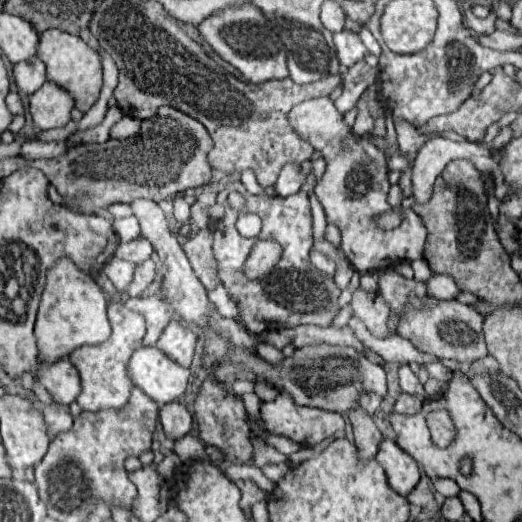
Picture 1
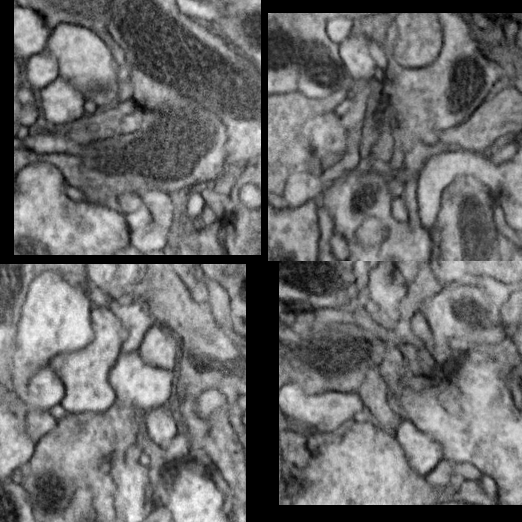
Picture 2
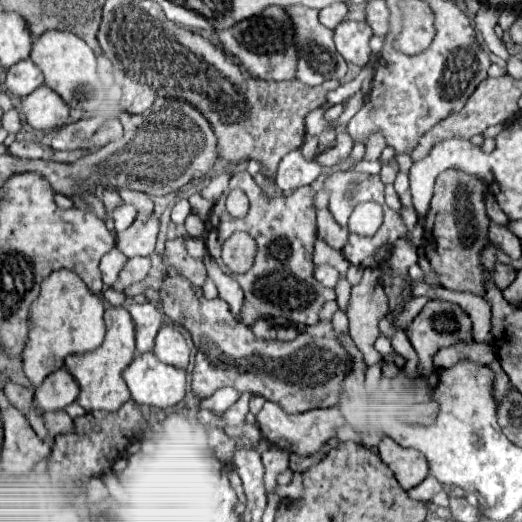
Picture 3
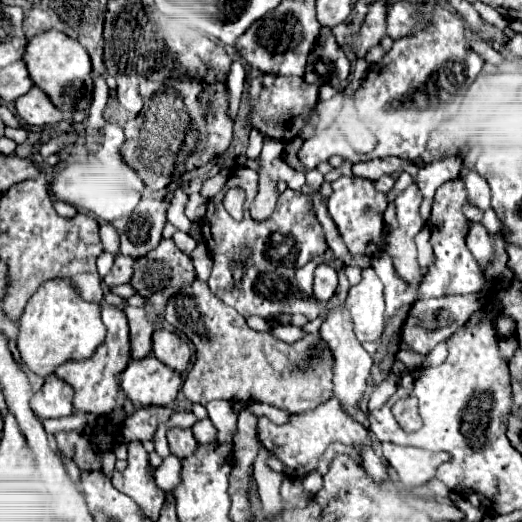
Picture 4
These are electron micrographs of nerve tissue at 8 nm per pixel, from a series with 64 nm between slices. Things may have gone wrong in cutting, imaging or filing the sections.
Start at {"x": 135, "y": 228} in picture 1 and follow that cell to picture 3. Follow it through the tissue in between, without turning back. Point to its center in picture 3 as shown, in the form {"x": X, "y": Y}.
{"x": 126, "y": 215}

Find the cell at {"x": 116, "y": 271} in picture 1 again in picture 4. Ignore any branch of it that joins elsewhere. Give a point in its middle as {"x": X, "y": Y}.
{"x": 105, "y": 262}

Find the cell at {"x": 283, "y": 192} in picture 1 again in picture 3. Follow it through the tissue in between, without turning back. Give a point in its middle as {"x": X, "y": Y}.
{"x": 295, "y": 172}

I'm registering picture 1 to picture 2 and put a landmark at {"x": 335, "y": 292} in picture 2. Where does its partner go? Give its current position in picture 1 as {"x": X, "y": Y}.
{"x": 317, "y": 309}

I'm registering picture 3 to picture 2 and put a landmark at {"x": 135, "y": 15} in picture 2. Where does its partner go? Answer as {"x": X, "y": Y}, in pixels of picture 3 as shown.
{"x": 122, "y": 21}

